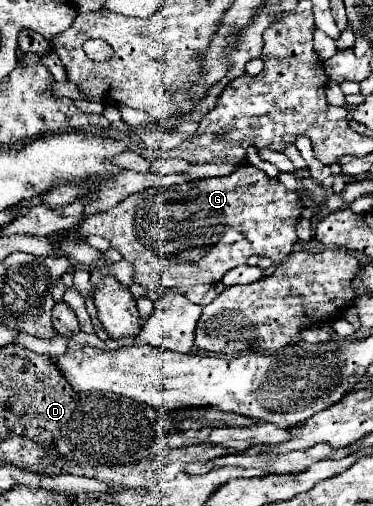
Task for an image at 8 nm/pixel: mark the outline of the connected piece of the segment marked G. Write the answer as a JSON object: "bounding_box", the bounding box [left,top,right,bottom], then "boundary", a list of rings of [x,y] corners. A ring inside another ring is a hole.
{"bounding_box":[81,165,305,303],"boundary":[[[239,165],[227,177],[207,177],[191,183],[169,185],[169,187],[149,187],[137,195],[129,195],[117,207],[89,217],[81,227],[82,237],[101,235],[109,239],[123,259],[135,265],[135,283],[147,291],[147,297],[157,303],[165,295],[165,267],[167,267],[167,289],[177,289],[181,293],[191,291],[201,283],[219,283],[223,275],[247,263],[251,255],[269,257],[275,265],[287,259],[297,243],[295,225],[305,209],[305,201],[297,191],[289,191],[277,179],[269,179],[263,171],[253,165]],[[195,249],[207,249],[207,255],[195,255]]]}

